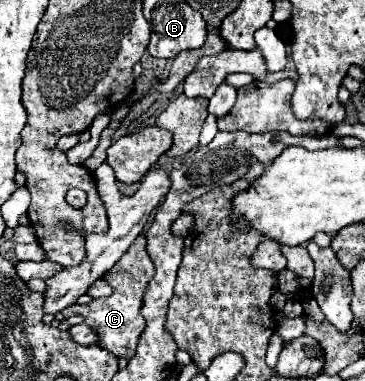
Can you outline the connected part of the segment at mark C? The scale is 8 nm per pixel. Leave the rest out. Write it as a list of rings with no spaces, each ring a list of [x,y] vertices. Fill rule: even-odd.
[[[141,234],[129,246],[129,250],[121,256],[121,260],[103,276],[103,280],[113,288],[113,294],[107,298],[95,298],[88,304],[73,304],[63,310],[63,316],[69,318],[75,314],[81,314],[85,322],[93,328],[93,332],[97,332],[97,338],[99,338],[97,346],[109,350],[115,358],[127,358],[127,360],[133,358],[137,340],[145,328],[145,320],[139,310],[141,310],[145,286],[149,278],[153,278],[153,270],[155,270],[153,262],[149,260],[149,254],[147,254],[147,240]]]

